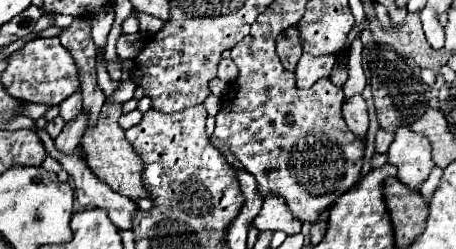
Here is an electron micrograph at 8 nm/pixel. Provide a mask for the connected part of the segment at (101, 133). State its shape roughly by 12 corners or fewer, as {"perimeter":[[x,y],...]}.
{"perimeter":[[105,103],[81,139],[91,171],[125,197],[147,197],[143,161]]}

